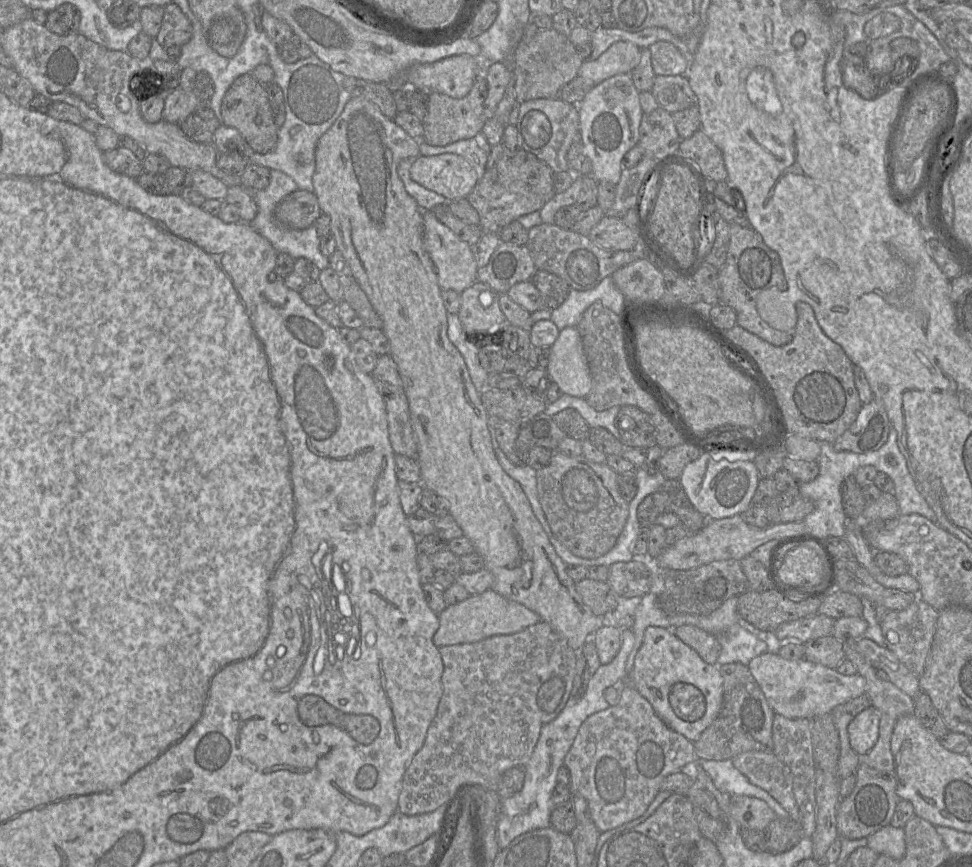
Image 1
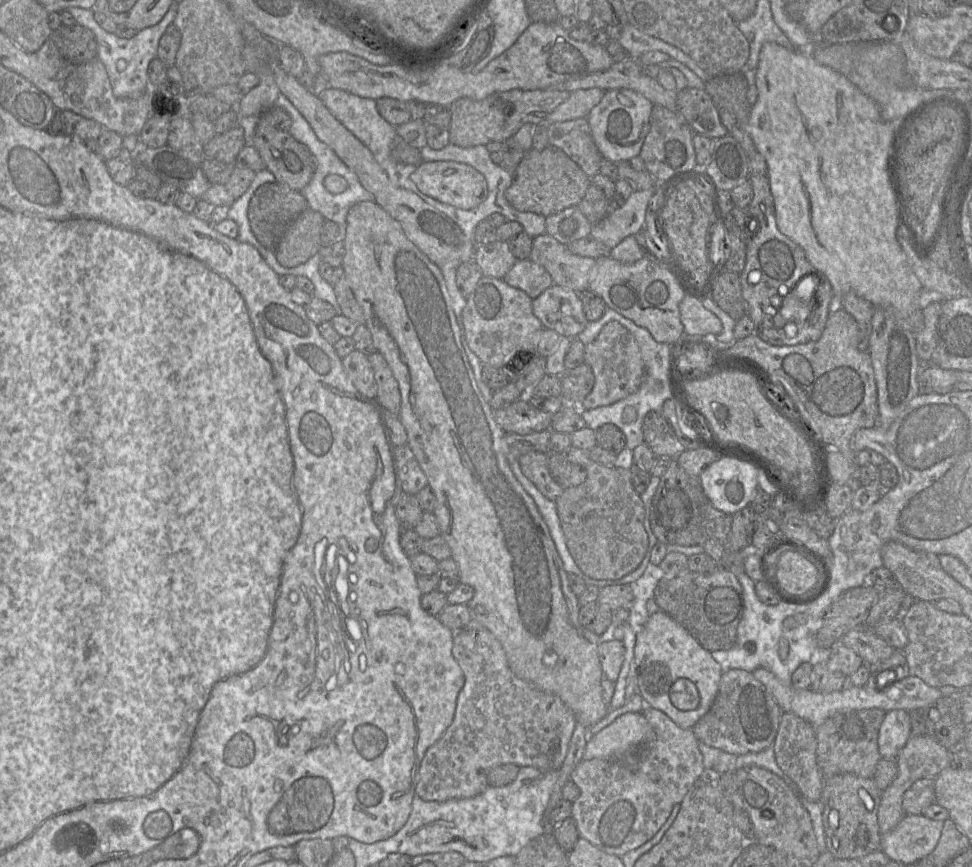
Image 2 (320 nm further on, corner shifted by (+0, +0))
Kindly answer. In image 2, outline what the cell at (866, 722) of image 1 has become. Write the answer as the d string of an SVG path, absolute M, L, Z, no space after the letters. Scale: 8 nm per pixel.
M900 709L886 712L878 735L881 757L895 760L911 735L911 720L908 711Z

